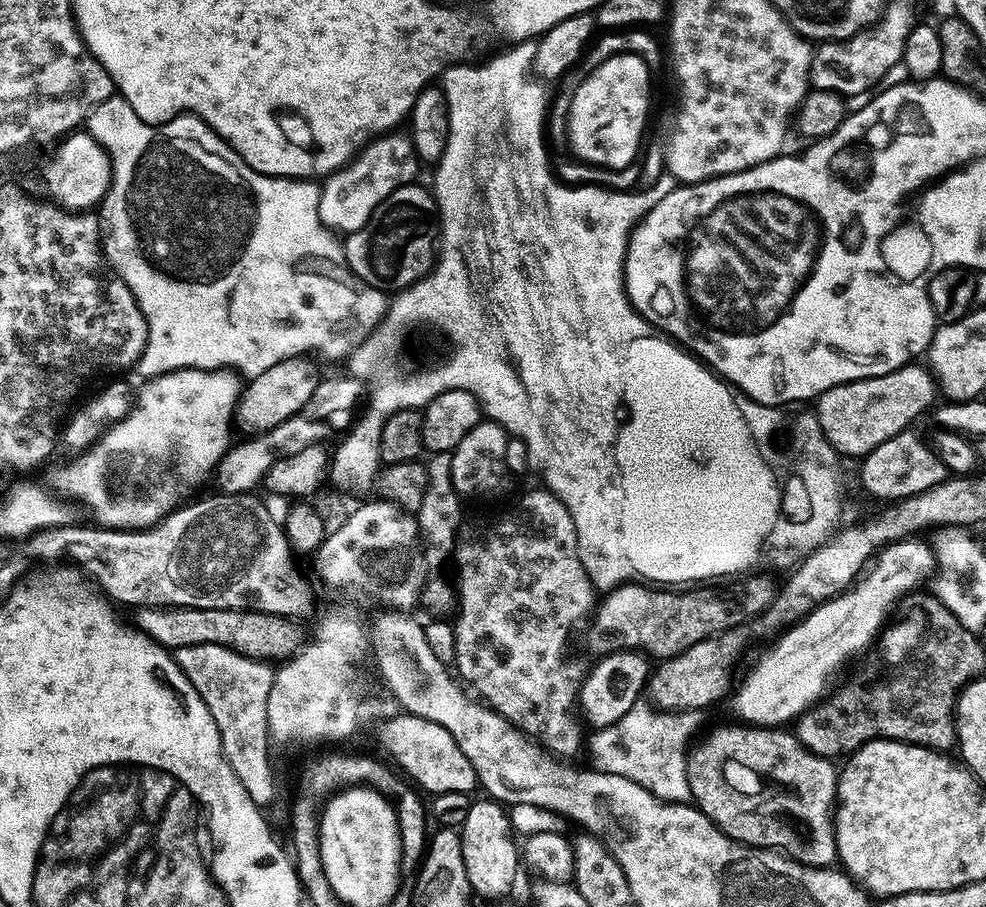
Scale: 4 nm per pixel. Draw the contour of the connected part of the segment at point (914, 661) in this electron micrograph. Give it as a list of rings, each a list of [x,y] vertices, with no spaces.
[[[913,591],[901,599],[894,612],[897,620],[893,619],[875,641],[876,657],[872,664],[876,672],[868,672],[858,677],[856,684],[840,688],[832,697],[821,699],[795,721],[794,735],[803,748],[809,748],[815,756],[844,758],[872,740],[900,740],[903,744],[937,750],[948,750],[956,744],[956,699],[968,684],[962,682],[960,685],[962,622],[942,606],[937,596],[920,591]]]

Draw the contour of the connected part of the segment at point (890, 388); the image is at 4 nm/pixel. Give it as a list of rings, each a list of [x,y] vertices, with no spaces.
[[[909,362],[904,365],[904,367],[899,368],[898,370],[894,370],[890,374],[882,374],[881,376],[871,376],[870,378],[866,378],[865,380],[851,380],[848,384],[839,384],[838,386],[834,386],[830,390],[826,390],[821,394],[821,396],[816,397],[814,401],[814,415],[816,417],[816,421],[818,422],[818,426],[822,430],[822,434],[826,439],[828,439],[828,443],[832,445],[833,448],[836,449],[837,453],[841,457],[844,456],[857,456],[857,458],[863,458],[868,455],[869,452],[873,452],[877,446],[879,446],[882,442],[886,442],[890,438],[894,438],[899,432],[905,431],[909,427],[908,423],[911,420],[916,420],[920,415],[923,414],[924,411],[927,410],[928,407],[931,409],[933,405],[937,403],[936,396],[938,397],[938,385],[935,380],[932,379],[932,373],[929,371],[927,367],[921,366],[919,368],[919,363]]]

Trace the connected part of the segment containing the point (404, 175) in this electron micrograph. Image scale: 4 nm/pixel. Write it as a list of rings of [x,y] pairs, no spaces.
[[[392,130],[367,141],[344,167],[323,181],[318,202],[322,222],[337,234],[347,234],[366,226],[372,211],[394,190],[417,179],[418,157],[412,149],[411,135]]]

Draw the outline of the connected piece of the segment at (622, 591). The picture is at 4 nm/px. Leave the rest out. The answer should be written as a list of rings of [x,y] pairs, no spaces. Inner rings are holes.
[[[756,576],[753,580],[743,580],[744,579],[741,579],[739,582],[736,582],[741,582],[741,584],[734,585],[729,592],[686,592],[690,590],[661,590],[659,587],[645,586],[640,582],[625,582],[621,584],[620,587],[613,588],[611,592],[607,593],[607,595],[605,595],[603,599],[595,605],[594,611],[590,616],[592,625],[588,628],[588,648],[592,652],[597,652],[595,655],[600,658],[607,656],[609,652],[630,652],[633,650],[639,650],[645,657],[653,658],[652,656],[657,656],[655,659],[660,662],[666,661],[672,656],[682,654],[686,650],[690,650],[690,646],[694,646],[706,638],[717,636],[731,628],[737,628],[740,624],[747,624],[749,620],[756,619],[764,609],[772,605],[772,601],[776,599],[777,589],[775,587],[772,588],[771,582],[768,581],[766,577]]]

